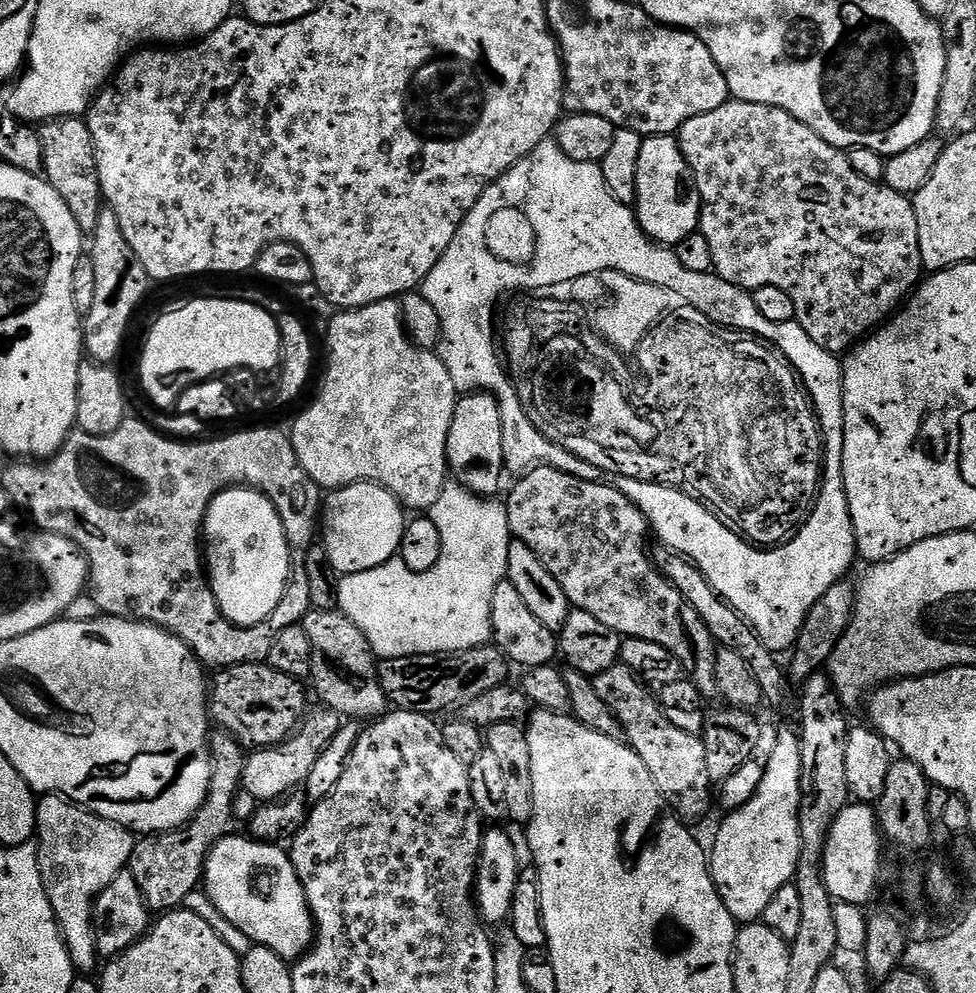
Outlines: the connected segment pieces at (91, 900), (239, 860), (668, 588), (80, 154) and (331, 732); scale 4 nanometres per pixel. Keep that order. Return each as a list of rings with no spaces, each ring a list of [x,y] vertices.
[[[44,794],[36,805],[34,840],[42,886],[64,935],[72,967],[80,974],[95,973],[98,961],[94,923],[96,899],[106,890],[106,886],[110,886],[110,882],[114,882],[114,878],[118,878],[120,872],[131,865],[136,845],[133,833],[87,812],[63,796]]]
[[[236,835],[223,836],[209,854],[203,891],[222,916],[242,930],[253,945],[274,950],[282,959],[295,962],[314,943],[314,921],[291,855],[281,845],[261,844],[247,835]]]
[[[547,466],[533,468],[531,472],[523,473],[522,478],[517,480],[520,481],[513,486],[512,493],[506,498],[511,535],[515,539],[526,542],[530,546],[530,550],[534,550],[534,554],[538,554],[538,558],[542,558],[542,566],[546,566],[546,570],[550,570],[550,574],[554,574],[554,578],[558,578],[562,590],[566,590],[566,598],[571,602],[573,609],[586,614],[594,614],[594,618],[598,618],[598,622],[606,622],[606,626],[610,626],[610,630],[619,632],[621,637],[645,640],[646,642],[658,642],[658,646],[662,646],[665,650],[672,653],[677,665],[681,669],[684,667],[692,675],[692,680],[697,684],[697,686],[695,685],[697,689],[711,689],[716,683],[714,662],[716,661],[718,645],[713,640],[706,622],[698,614],[698,610],[694,610],[694,606],[690,606],[690,602],[685,596],[661,574],[660,569],[654,563],[653,557],[649,555],[648,536],[650,540],[650,529],[648,527],[648,519],[638,510],[638,506],[634,506],[634,502],[630,502],[630,498],[626,498],[626,494],[614,490],[608,484],[586,482],[582,478],[574,478],[574,474],[566,474],[557,468]]]
[[[65,116],[47,121],[41,128],[44,129],[39,129],[38,135],[44,150],[43,175],[54,186],[54,190],[58,190],[66,206],[70,206],[70,214],[74,214],[74,222],[78,222],[80,231],[90,234],[98,226],[98,218],[105,211],[106,201],[104,192],[100,189],[94,138],[88,129],[88,121]]]
[[[320,706],[301,723],[298,731],[285,744],[275,748],[261,748],[253,751],[244,763],[243,791],[249,792],[257,802],[275,802],[303,789],[310,778],[310,770],[340,729],[342,717],[327,706]]]

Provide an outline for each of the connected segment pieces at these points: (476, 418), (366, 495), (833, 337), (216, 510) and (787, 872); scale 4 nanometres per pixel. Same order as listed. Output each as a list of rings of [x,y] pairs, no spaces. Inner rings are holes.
[[[469,392],[456,401],[454,422],[446,438],[448,467],[455,479],[476,496],[496,498],[501,494],[500,483],[506,477],[502,446],[502,414],[491,392]]]
[[[361,482],[329,491],[322,504],[322,520],[326,528],[328,524],[326,547],[334,570],[338,574],[347,574],[374,570],[399,553],[406,509],[390,490]]]
[[[732,98],[727,104],[718,106],[718,110],[710,110],[710,114],[698,114],[698,118],[690,118],[680,127],[678,133],[680,149],[696,179],[700,195],[699,231],[710,246],[710,254],[714,258],[712,271],[728,284],[745,290],[755,290],[762,286],[778,286],[778,290],[786,290],[790,294],[790,302],[794,302],[796,323],[810,334],[822,350],[833,354],[844,354],[857,342],[865,339],[873,330],[881,327],[916,291],[925,275],[922,262],[922,250],[918,246],[918,218],[914,214],[914,206],[909,197],[885,188],[883,184],[866,182],[854,166],[850,166],[847,155],[841,149],[818,138],[810,126],[798,122],[786,110],[771,108],[765,104],[742,102]]]
[[[225,488],[213,498],[208,507],[202,536],[206,541],[206,571],[224,618],[240,628],[253,628],[255,624],[269,620],[285,596],[294,567],[294,556],[286,538],[285,527],[272,500],[255,488]]]
[[[784,728],[776,736],[776,741],[772,744],[772,753],[769,754],[768,760],[764,764],[764,773],[762,774],[762,786],[758,786],[758,790],[754,794],[754,798],[750,798],[750,802],[746,802],[742,807],[736,809],[735,812],[727,813],[720,824],[720,829],[716,832],[716,841],[713,842],[712,848],[710,844],[710,867],[712,869],[712,877],[716,883],[718,894],[722,898],[722,902],[726,906],[726,910],[730,910],[730,914],[737,922],[756,922],[761,919],[766,910],[766,906],[770,906],[770,902],[774,899],[774,894],[778,894],[778,890],[782,890],[782,886],[793,883],[796,867],[798,866],[798,858],[800,857],[800,787],[804,784],[804,767],[802,766],[802,754],[800,753],[800,738],[795,731],[792,732],[788,728]]]

